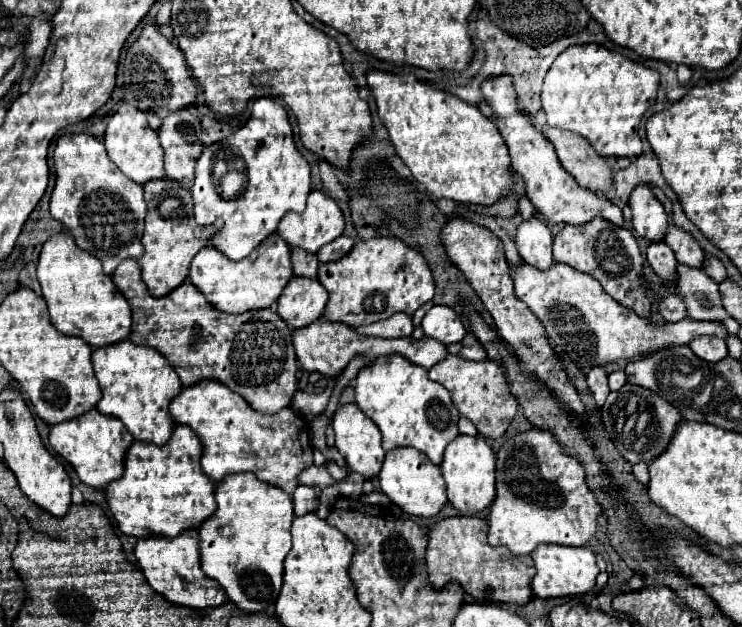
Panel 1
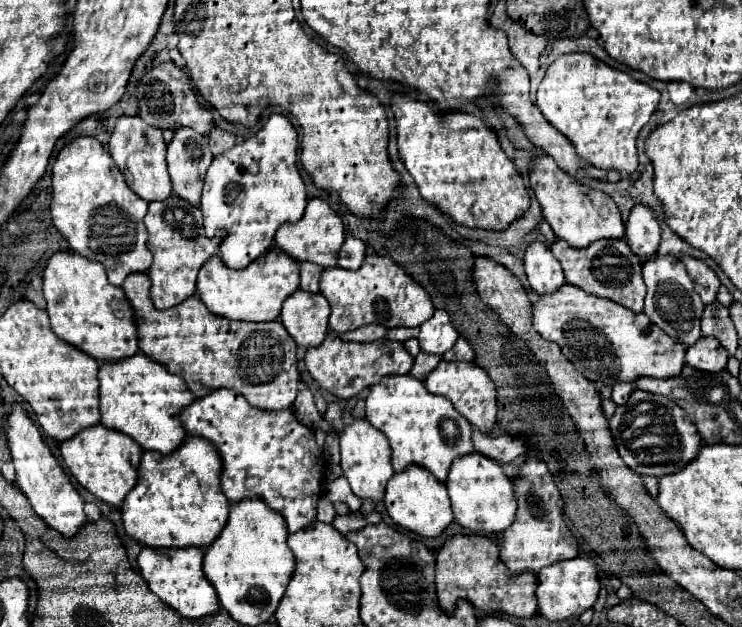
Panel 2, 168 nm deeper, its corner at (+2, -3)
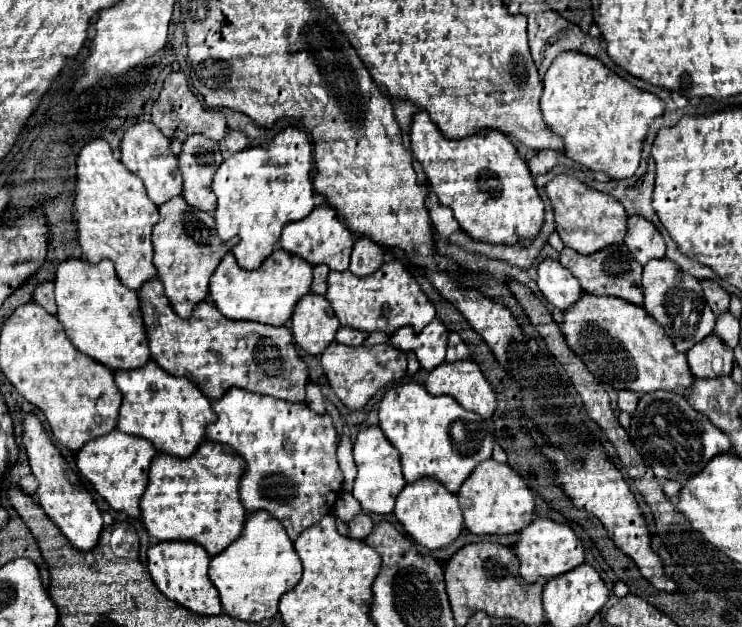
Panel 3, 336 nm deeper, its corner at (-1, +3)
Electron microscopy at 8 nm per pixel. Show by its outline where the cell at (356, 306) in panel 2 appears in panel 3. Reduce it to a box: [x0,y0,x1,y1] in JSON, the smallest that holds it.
[326,258,436,334]

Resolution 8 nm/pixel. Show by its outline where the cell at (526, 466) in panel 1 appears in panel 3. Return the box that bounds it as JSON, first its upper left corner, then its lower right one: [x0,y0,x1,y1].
[514,516,584,584]

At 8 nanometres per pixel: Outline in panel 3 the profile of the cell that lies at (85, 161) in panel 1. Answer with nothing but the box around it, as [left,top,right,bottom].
[72,138,158,290]

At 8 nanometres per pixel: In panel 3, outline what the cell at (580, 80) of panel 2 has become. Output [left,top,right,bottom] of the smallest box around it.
[540,52,666,180]

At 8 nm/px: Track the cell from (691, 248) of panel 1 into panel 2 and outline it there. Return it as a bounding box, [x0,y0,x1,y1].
[681,256,721,304]

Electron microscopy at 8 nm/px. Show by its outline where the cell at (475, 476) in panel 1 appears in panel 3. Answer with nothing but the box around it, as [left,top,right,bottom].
[458,458,534,534]

